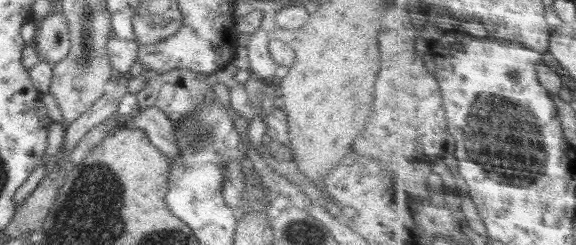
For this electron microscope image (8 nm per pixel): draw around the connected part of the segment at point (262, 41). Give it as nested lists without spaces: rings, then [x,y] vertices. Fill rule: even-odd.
[[[261,28],[250,33],[247,43],[247,55],[250,61],[250,72],[263,82],[270,82],[276,76],[279,65],[271,57],[268,50],[270,36]]]

